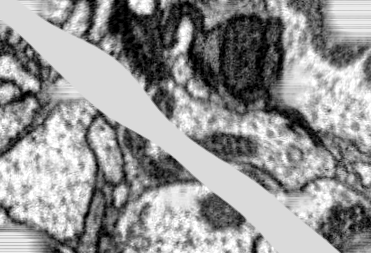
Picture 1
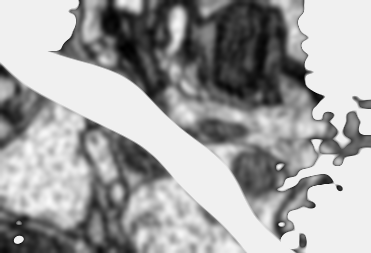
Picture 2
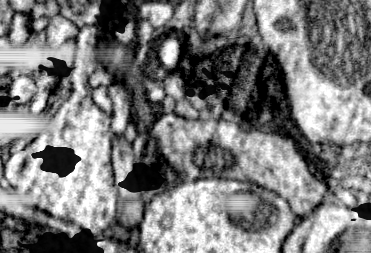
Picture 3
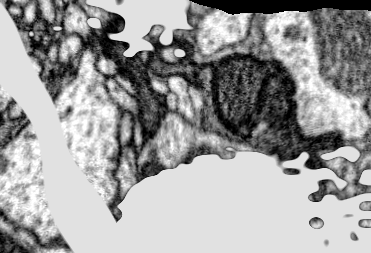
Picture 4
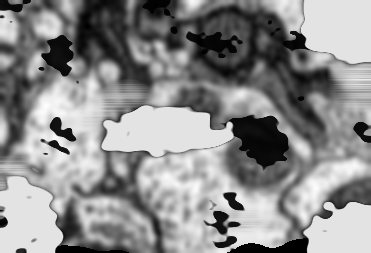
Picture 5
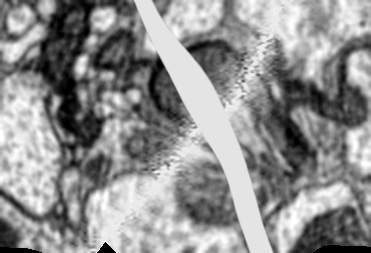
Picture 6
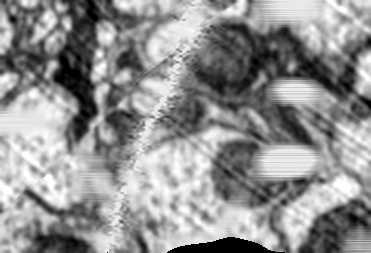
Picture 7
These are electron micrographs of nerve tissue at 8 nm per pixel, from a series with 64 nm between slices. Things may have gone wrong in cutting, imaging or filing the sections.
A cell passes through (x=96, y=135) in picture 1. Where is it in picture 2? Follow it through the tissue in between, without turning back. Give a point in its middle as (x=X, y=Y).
(x=97, y=142)

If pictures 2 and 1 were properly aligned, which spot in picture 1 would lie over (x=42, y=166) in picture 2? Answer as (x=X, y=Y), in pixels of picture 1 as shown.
(x=52, y=166)

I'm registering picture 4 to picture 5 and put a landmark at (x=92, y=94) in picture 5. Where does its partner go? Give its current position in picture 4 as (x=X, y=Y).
(x=106, y=122)

